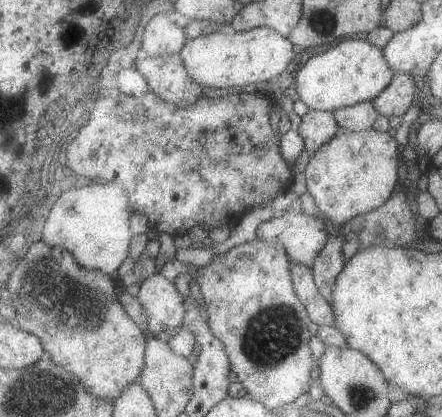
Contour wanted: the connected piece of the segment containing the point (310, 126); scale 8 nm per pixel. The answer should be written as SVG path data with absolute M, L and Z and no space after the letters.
M310 110L302 117L298 130L305 137L306 150L313 155L340 133L340 126L335 112Z

